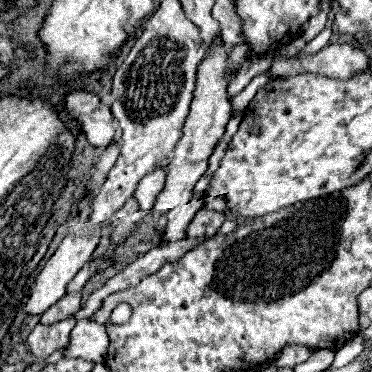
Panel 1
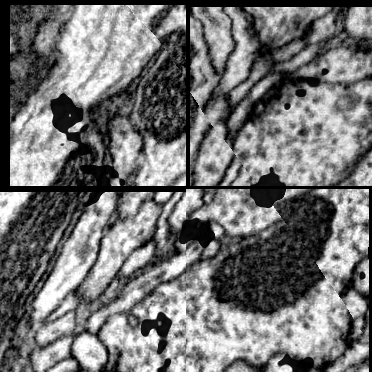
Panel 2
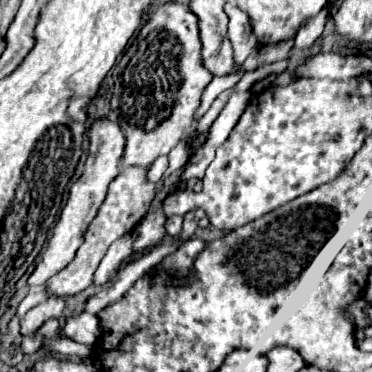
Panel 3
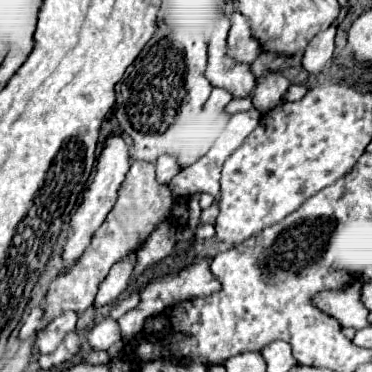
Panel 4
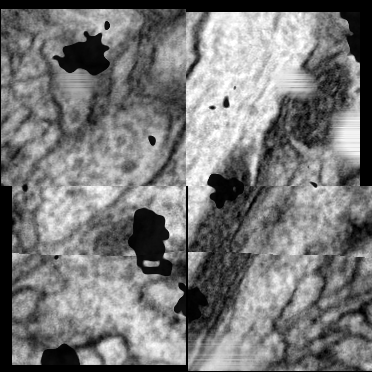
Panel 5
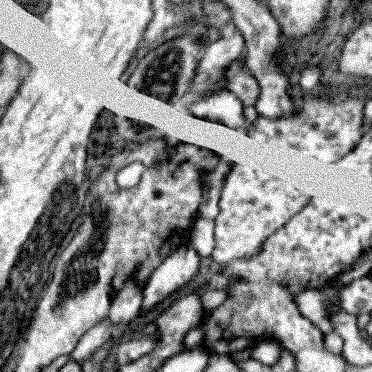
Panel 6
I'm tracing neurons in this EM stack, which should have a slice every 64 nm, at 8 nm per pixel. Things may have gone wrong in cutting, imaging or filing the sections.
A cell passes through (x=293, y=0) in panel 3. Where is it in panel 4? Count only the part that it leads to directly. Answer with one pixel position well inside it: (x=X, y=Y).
(x=289, y=2)

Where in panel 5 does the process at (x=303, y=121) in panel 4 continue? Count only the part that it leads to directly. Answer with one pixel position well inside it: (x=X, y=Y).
(x=79, y=184)

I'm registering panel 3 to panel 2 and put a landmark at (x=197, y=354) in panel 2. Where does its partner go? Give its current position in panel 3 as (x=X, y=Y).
(x=193, y=344)

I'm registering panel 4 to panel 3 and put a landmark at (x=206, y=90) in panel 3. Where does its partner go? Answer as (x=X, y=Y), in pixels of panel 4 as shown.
(x=214, y=96)

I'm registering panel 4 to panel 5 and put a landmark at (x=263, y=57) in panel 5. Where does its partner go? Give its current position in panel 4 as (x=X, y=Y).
(x=99, y=45)

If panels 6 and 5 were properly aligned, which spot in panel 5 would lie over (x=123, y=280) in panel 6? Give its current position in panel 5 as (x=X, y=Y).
(x=331, y=271)

